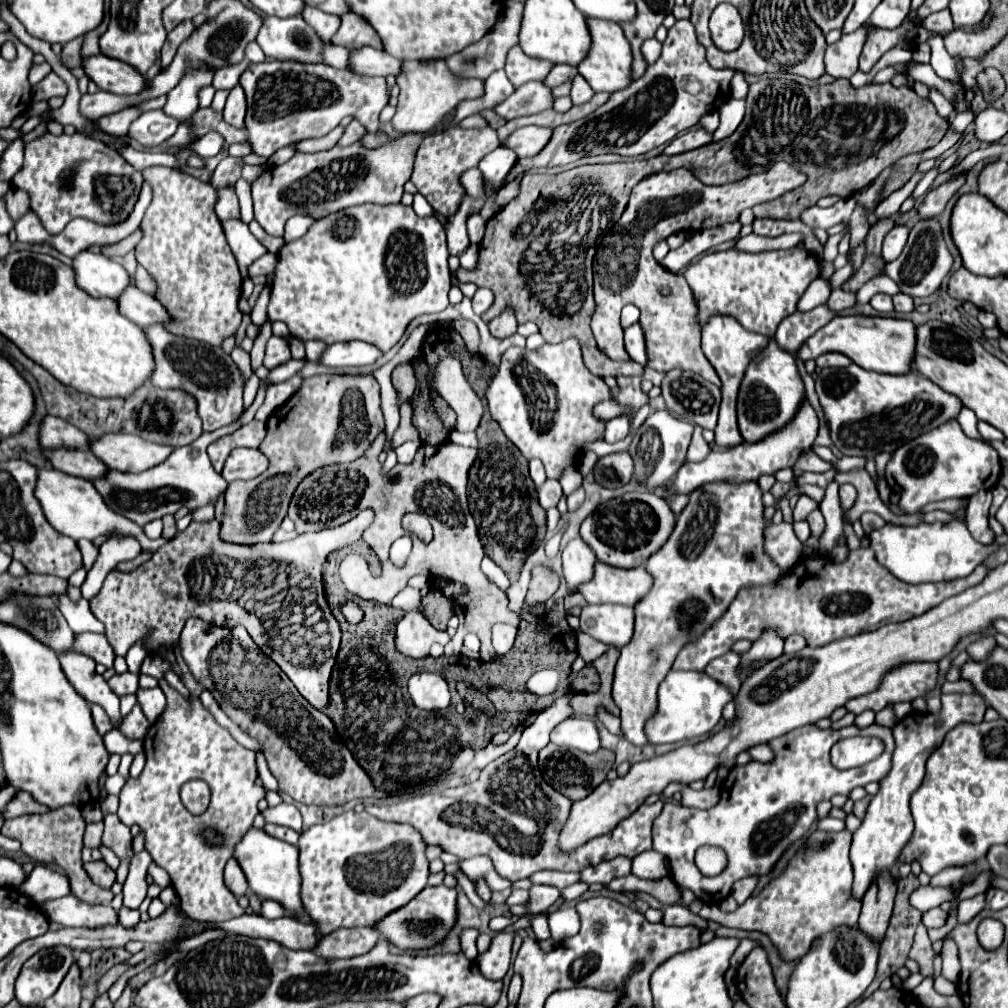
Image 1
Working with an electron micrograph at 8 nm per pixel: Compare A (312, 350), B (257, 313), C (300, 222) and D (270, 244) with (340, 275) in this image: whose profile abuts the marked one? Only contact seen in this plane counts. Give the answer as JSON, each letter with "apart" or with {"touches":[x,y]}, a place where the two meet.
{"A":{"touches":[316,340]},"B":{"touches":[268,301]},"C":{"touches":[302,234]},"D":{"touches":[281,247]}}

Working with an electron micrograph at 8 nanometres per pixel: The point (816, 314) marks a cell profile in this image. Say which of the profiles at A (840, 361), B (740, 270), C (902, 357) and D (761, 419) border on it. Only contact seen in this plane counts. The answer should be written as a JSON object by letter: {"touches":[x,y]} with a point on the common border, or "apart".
{"A":"apart","B":{"touches":[782,320]},"C":{"touches":[814,333]},"D":{"touches":[783,347]}}

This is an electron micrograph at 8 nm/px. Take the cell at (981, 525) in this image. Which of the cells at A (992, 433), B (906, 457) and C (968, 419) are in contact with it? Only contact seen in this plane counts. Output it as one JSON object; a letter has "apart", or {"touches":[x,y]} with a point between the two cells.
{"A":"apart","B":{"touches":[979,491]},"C":"apart"}

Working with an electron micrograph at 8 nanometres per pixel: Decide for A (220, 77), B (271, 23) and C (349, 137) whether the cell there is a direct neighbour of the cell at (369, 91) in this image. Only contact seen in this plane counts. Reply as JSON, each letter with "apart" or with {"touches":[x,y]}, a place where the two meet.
{"A":{"touches":[242,72]},"B":{"touches":[296,61]},"C":{"touches":[361,124]}}

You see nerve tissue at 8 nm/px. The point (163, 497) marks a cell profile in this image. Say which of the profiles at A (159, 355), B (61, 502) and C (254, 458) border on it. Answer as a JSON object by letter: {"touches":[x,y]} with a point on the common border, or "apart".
{"A":{"touches":[220,427]},"B":{"touches":[110,507]},"C":{"touches":[224,478]}}

